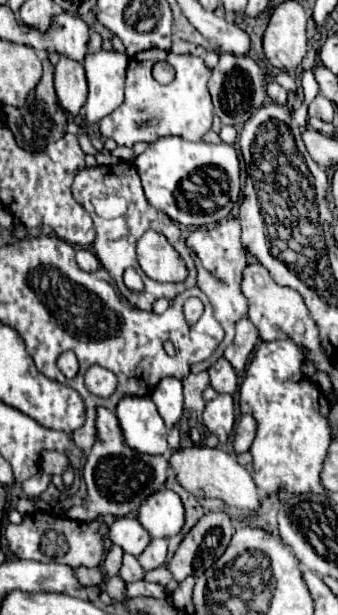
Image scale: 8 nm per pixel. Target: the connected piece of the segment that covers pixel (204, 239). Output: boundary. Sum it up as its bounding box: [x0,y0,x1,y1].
[186,218,248,374]

